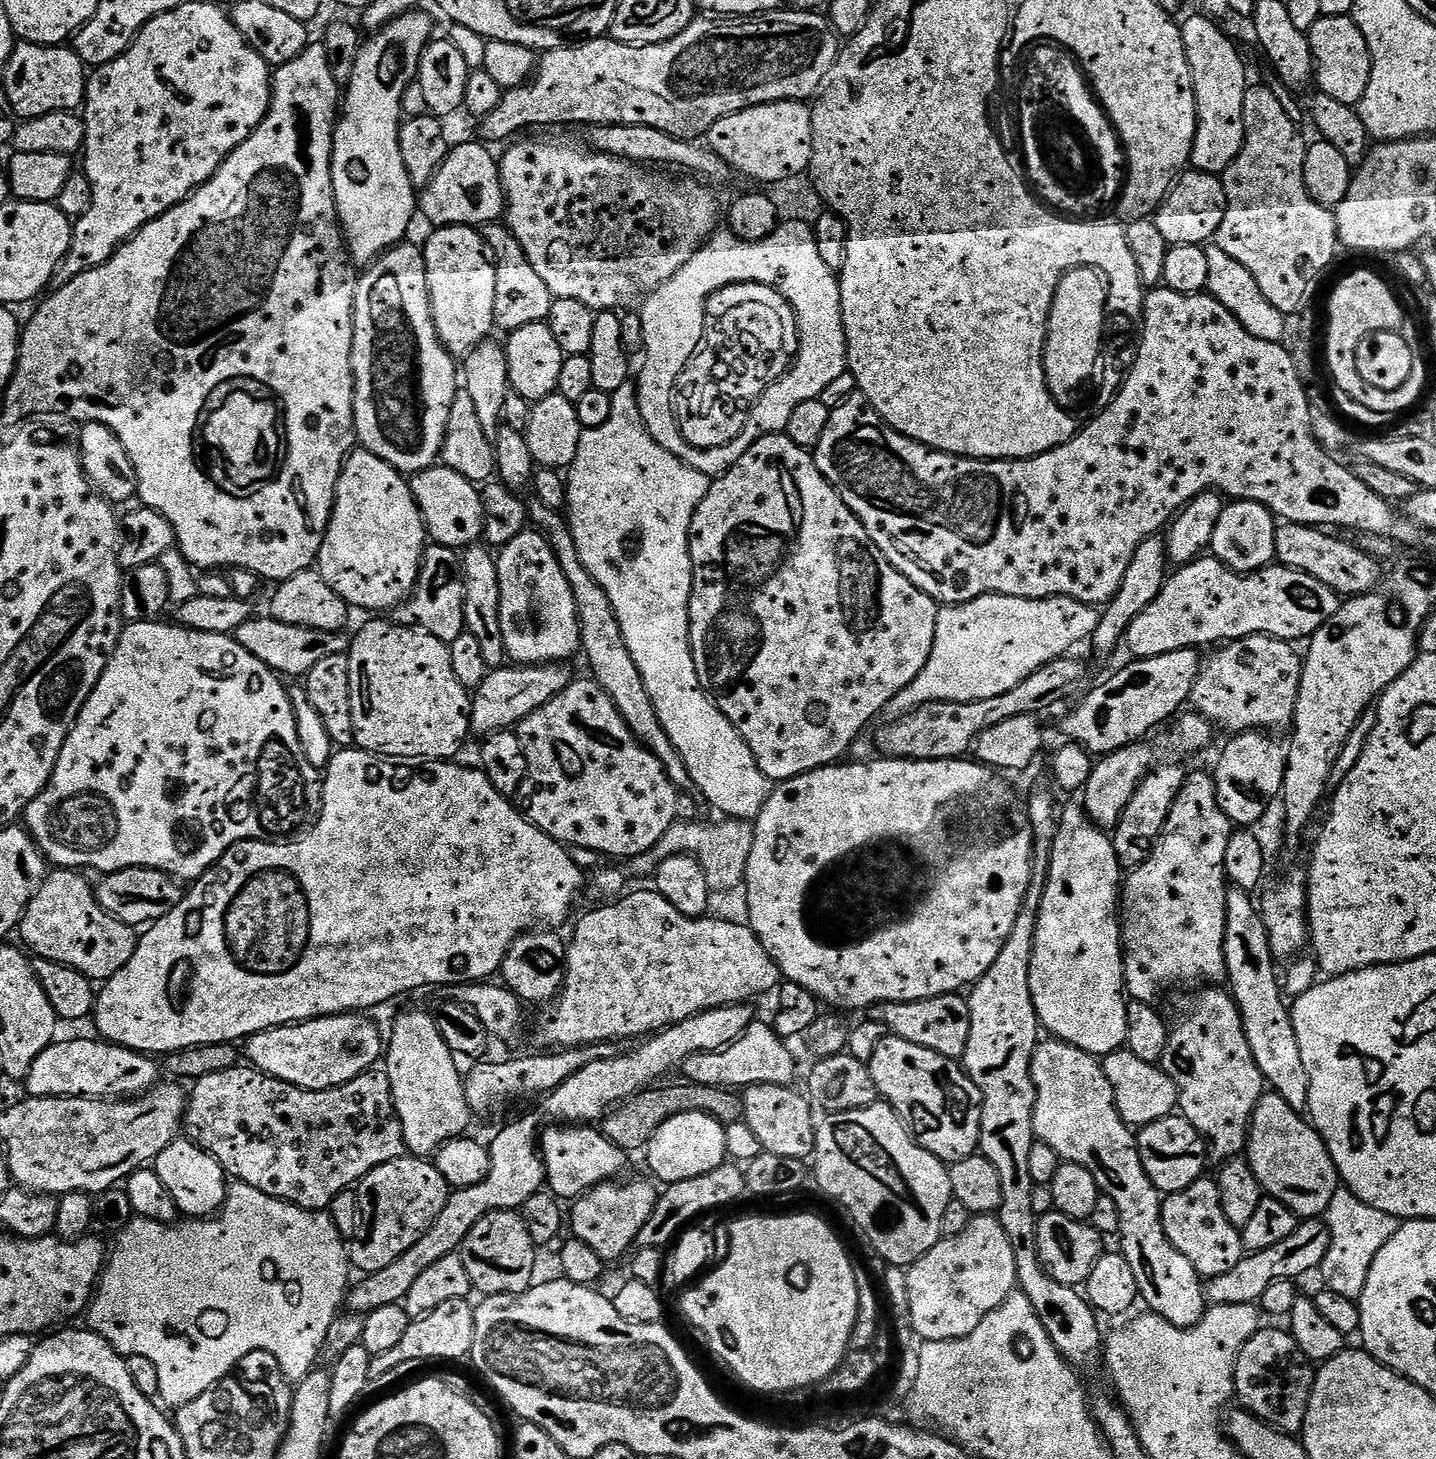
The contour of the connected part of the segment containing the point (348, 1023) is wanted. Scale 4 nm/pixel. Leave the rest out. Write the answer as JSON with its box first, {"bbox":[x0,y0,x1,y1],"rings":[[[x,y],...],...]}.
{"bbox":[248,1014,386,1092],"rings":[[[341,1014],[339,1016],[320,1016],[316,1020],[305,1020],[294,1024],[285,1024],[283,1028],[271,1028],[260,1032],[257,1036],[249,1036],[248,1056],[251,1067],[259,1072],[265,1072],[268,1076],[278,1078],[282,1082],[290,1082],[299,1088],[305,1088],[311,1092],[318,1090],[330,1090],[358,1078],[364,1072],[373,1071],[376,1064],[381,1063],[386,1052],[385,1037],[380,1037],[376,1024],[367,1020],[364,1014]]]}

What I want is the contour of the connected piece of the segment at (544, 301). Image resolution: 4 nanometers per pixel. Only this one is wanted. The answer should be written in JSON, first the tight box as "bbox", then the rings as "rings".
{"bbox":[482,223,553,334],"rings":[[[503,223],[483,225],[482,235],[496,259],[496,282],[494,284],[494,322],[499,331],[510,334],[522,326],[543,324],[550,314],[553,296],[550,286],[542,282],[541,276],[530,266],[530,258],[526,258],[526,250],[514,238],[512,231]]]}

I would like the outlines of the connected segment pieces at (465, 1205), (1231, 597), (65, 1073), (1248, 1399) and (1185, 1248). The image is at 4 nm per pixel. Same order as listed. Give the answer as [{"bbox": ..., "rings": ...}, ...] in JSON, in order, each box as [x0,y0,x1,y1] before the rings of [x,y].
[{"bbox":[346,1116,546,1314],"rings":[[[524,1116],[521,1120],[506,1125],[490,1143],[490,1174],[486,1174],[486,1178],[478,1182],[478,1186],[453,1191],[446,1206],[442,1206],[442,1214],[438,1214],[430,1230],[426,1230],[426,1234],[422,1234],[422,1238],[418,1238],[418,1242],[414,1242],[414,1246],[410,1246],[406,1254],[402,1254],[402,1258],[390,1262],[390,1266],[382,1270],[367,1273],[361,1284],[353,1283],[346,1297],[347,1311],[352,1314],[367,1314],[382,1306],[401,1303],[406,1294],[410,1294],[410,1286],[414,1286],[414,1281],[428,1267],[434,1266],[434,1262],[439,1262],[442,1258],[459,1253],[466,1234],[470,1234],[470,1230],[474,1230],[474,1226],[482,1218],[486,1218],[486,1214],[523,1209],[525,1202],[546,1184],[544,1158],[538,1147],[541,1128],[542,1123],[536,1116]]]},{"bbox":[1126,554,1341,660],"rings":[[[1205,554],[1189,564],[1179,565],[1169,575],[1158,598],[1130,622],[1126,648],[1128,644],[1133,657],[1145,660],[1174,650],[1204,650],[1207,644],[1220,646],[1247,636],[1303,641],[1330,622],[1341,603],[1339,592],[1310,574],[1283,566],[1241,574],[1230,570],[1215,556]]]},{"bbox":[26,1039,162,1098],"rings":[[[57,1039],[30,1066],[26,1079],[27,1095],[37,1096],[86,1096],[89,1098],[135,1098],[156,1087],[162,1068],[151,1055],[110,1044],[103,1039]]]},{"bbox":[1234,1326,1315,1434],"rings":[[[1264,1326],[1259,1332],[1252,1335],[1250,1342],[1246,1342],[1246,1346],[1242,1346],[1242,1350],[1238,1354],[1234,1396],[1238,1404],[1240,1400],[1239,1407],[1243,1411],[1252,1416],[1257,1416],[1263,1424],[1269,1424],[1272,1428],[1280,1429],[1281,1432],[1296,1434],[1303,1429],[1306,1422],[1306,1414],[1310,1406],[1310,1394],[1315,1381],[1313,1361],[1308,1360],[1306,1354],[1302,1354],[1298,1342],[1294,1342],[1291,1331],[1284,1329],[1283,1332],[1280,1328]]]},{"bbox":[1160,1178,1246,1277],"rings":[[[1201,1178],[1186,1186],[1186,1190],[1167,1193],[1160,1209],[1166,1238],[1170,1238],[1176,1249],[1190,1258],[1190,1266],[1194,1266],[1201,1277],[1226,1274],[1244,1259],[1246,1253],[1240,1241],[1240,1229],[1232,1225],[1230,1218],[1226,1218],[1226,1210],[1222,1210],[1222,1198],[1215,1179]]]}]

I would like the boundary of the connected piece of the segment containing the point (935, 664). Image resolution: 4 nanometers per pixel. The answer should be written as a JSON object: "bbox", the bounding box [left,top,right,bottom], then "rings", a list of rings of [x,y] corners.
{"bbox":[883,596,1100,718],"rings":[[[983,596],[965,604],[949,604],[941,607],[936,614],[934,630],[934,650],[922,674],[906,686],[886,705],[883,715],[888,718],[905,716],[915,708],[936,702],[978,702],[982,698],[998,698],[1006,690],[1014,690],[1018,682],[1026,682],[1034,670],[1050,662],[1067,657],[1075,644],[1091,641],[1094,630],[1100,621],[1100,612],[1093,605],[1083,604],[1074,598],[1014,598],[1013,596]]]}

